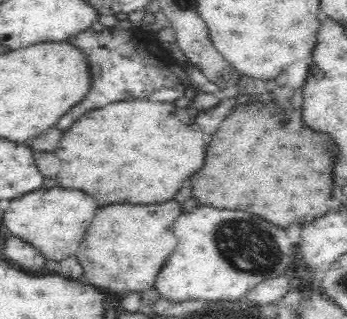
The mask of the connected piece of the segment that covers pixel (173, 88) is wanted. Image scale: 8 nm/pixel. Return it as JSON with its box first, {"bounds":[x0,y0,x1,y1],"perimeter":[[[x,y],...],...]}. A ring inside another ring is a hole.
{"bounds":[56,26,192,130],"perimeter":[[[114,26],[96,32],[90,27],[67,41],[86,51],[93,79],[86,98],[78,102],[78,106],[72,106],[74,110],[70,110],[70,114],[65,114],[58,120],[56,126],[64,130],[68,130],[82,114],[96,108],[104,108],[106,104],[132,99],[152,99],[154,102],[172,104],[184,98],[186,90],[192,86],[192,80],[183,63],[168,54],[165,46],[156,38],[156,34],[152,33],[152,29],[144,27],[122,29]]]}

